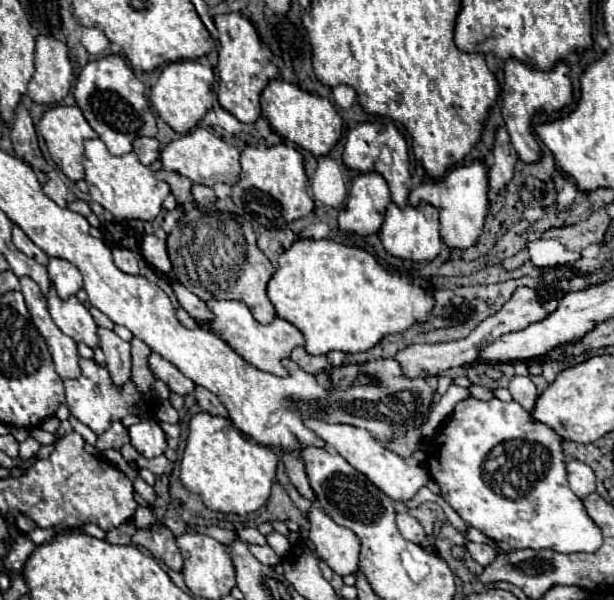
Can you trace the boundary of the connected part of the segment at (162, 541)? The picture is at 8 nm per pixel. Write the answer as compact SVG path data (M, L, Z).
M164 525L138 529L132 537L132 543L146 547L156 559L164 561L172 571L182 571L182 557L176 547L176 539Z

